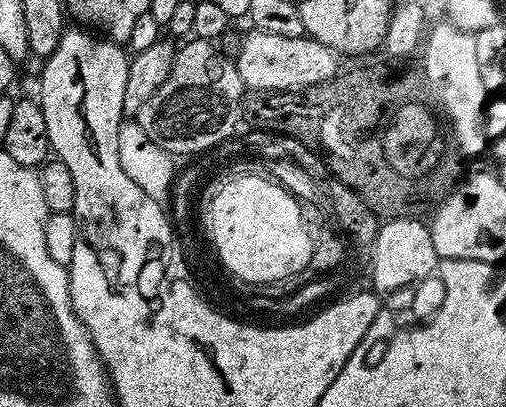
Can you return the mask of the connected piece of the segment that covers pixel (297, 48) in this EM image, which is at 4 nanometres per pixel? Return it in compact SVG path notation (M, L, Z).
M255 28L240 42L240 51L234 54L238 72L248 90L275 90L277 92L299 92L308 86L318 86L322 81L320 74L320 54L322 47L318 40L273 36Z

